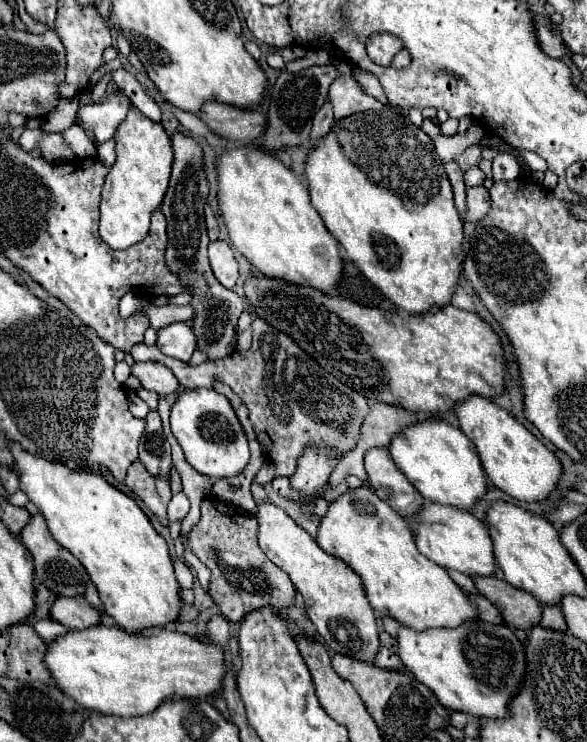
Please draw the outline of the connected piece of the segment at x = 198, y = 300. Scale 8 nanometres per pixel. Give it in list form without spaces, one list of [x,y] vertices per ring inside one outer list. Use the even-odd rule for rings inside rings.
[[[174,134],[172,146],[174,146],[174,166],[168,192],[160,206],[160,210],[168,220],[166,266],[184,284],[186,288],[184,292],[192,296],[190,306],[194,308],[192,330],[196,336],[196,350],[204,352],[208,356],[208,362],[214,362],[234,352],[238,318],[244,312],[244,298],[228,288],[222,288],[222,284],[218,284],[218,280],[214,280],[214,274],[210,272],[210,262],[206,254],[210,240],[206,236],[206,224],[204,224],[208,184],[202,170],[202,150],[192,138],[184,134]]]

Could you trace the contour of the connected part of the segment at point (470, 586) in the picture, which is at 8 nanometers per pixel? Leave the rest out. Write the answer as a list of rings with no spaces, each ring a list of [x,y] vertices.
[[[448,569],[447,572],[449,576],[453,579],[453,581],[457,585],[459,585],[463,590],[481,596],[478,590],[476,590],[473,580],[469,576],[466,576],[458,571],[451,570],[451,569]]]

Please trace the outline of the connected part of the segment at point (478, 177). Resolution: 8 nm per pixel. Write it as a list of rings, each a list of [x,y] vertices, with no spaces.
[[[472,166],[470,170],[466,170],[466,174],[464,174],[464,184],[466,186],[480,186],[482,182],[484,182],[484,172],[478,168],[478,166]]]

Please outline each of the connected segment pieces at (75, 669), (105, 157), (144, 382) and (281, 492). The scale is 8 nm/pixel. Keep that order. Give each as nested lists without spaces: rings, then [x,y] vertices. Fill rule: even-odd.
[[[94,624],[84,630],[70,630],[64,636],[46,644],[44,666],[50,672],[52,684],[62,690],[64,696],[78,702],[88,710],[96,710],[100,714],[114,714],[122,718],[150,714],[158,708],[158,704],[166,698],[198,698],[206,694],[214,694],[220,690],[224,666],[222,666],[222,650],[212,644],[202,644],[196,638],[180,632],[170,632],[162,628],[146,628],[140,632],[128,632],[116,624]]]
[[[108,140],[106,144],[100,144],[98,146],[98,160],[104,164],[104,166],[112,166],[114,164],[114,140]]]
[[[134,362],[132,376],[138,378],[140,386],[144,386],[146,390],[154,390],[158,394],[176,392],[180,386],[170,368],[166,368],[160,362]]]
[[[274,478],[272,480],[272,488],[274,488],[274,492],[278,494],[278,496],[282,496],[282,498],[296,498],[296,494],[290,490],[290,482],[288,482],[288,478]]]

